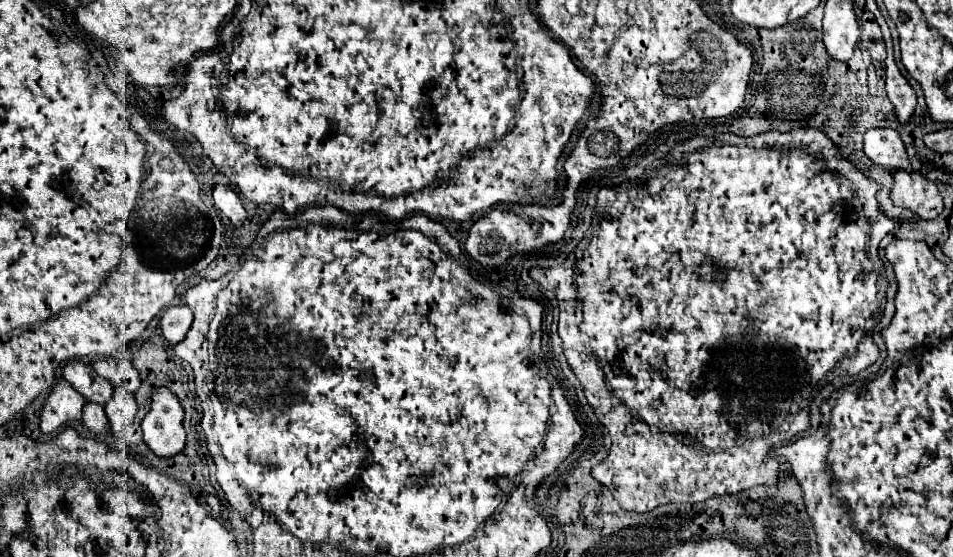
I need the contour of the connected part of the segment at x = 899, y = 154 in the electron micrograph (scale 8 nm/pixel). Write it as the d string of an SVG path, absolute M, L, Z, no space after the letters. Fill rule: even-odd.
M870 129L870 131L866 131L866 135L864 135L864 153L874 165L888 167L890 171L900 171L900 169L902 171L912 171L906 149L904 149L904 143L902 143L898 131L894 131L894 129Z

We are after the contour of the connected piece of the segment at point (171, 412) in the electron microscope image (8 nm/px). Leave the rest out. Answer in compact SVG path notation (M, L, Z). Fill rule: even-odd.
M166 387L154 389L150 413L142 421L142 431L144 431L146 445L152 449L152 453L156 457L160 457L160 459L172 459L172 457L176 457L178 453L184 451L184 447L186 447L186 431L184 431L182 419L184 419L184 409L180 407L176 395L172 395Z

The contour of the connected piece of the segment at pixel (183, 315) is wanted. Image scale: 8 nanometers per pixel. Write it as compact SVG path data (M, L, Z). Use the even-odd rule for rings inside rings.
M186 305L168 307L160 319L160 329L164 339L174 347L180 343L192 327L192 311Z

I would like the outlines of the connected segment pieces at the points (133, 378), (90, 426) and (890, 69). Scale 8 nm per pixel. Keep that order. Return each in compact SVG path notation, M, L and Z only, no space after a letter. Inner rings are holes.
M124 357L98 359L98 361L92 361L92 367L100 377L108 379L114 389L124 387L130 393L136 393L142 385L140 375L138 375L138 371L136 371L136 367L132 365L130 359L124 359Z
M86 403L84 413L82 413L82 421L84 421L86 429L92 431L96 437L102 437L102 435L108 433L108 419L106 419L102 405Z
M882 13L874 15L880 29L882 29L882 35L884 35L884 41L886 41L886 51L888 51L888 57L886 57L886 95L890 99L890 103L894 105L896 109L896 119L900 125L908 125L910 119L912 119L912 113L916 109L916 93L914 89L908 85L908 81L900 75L896 63L894 63L894 55L892 55L892 37L890 37L890 31L888 31L888 25L882 17Z

